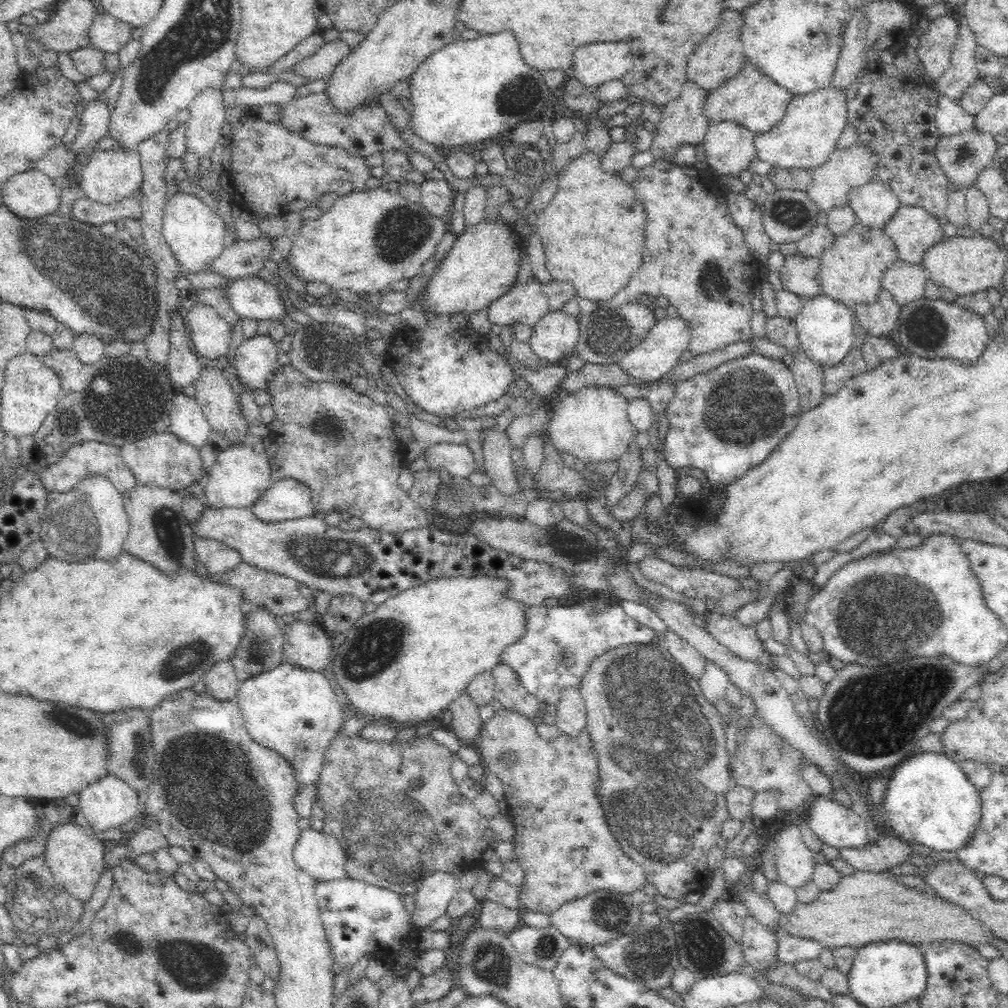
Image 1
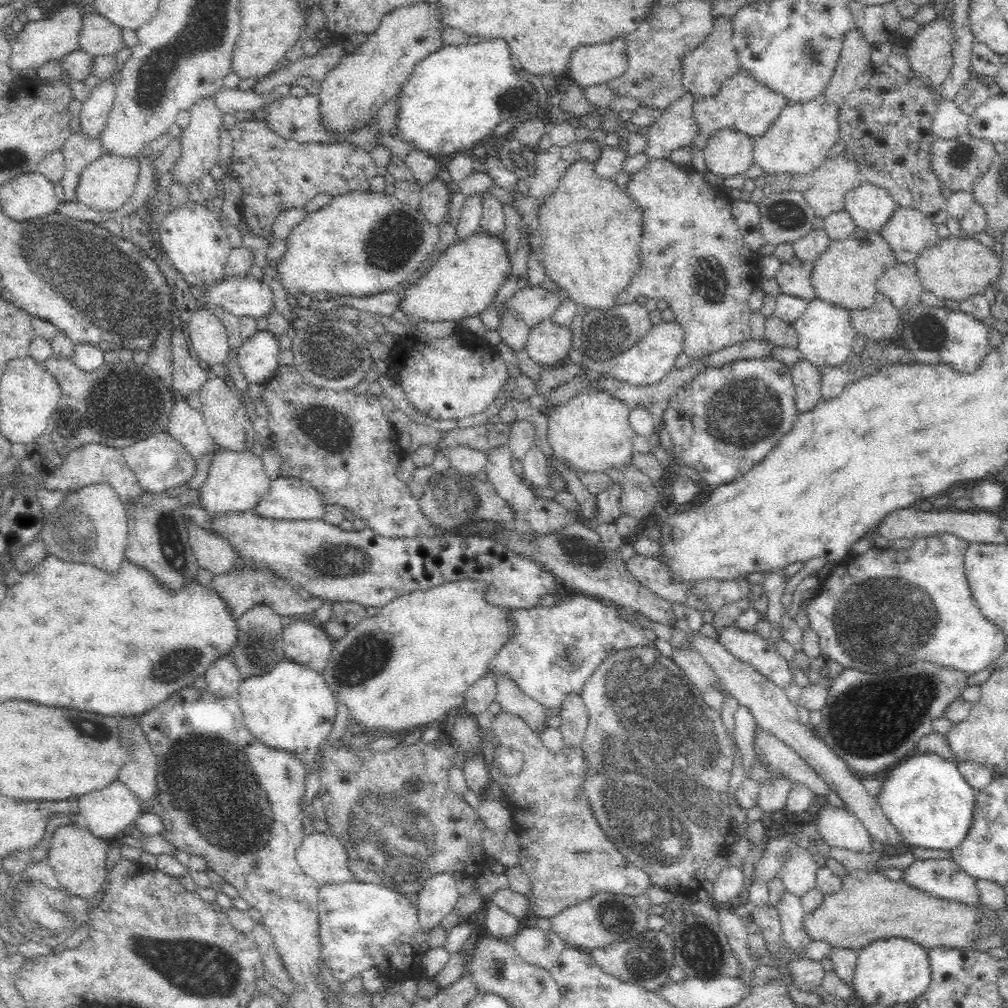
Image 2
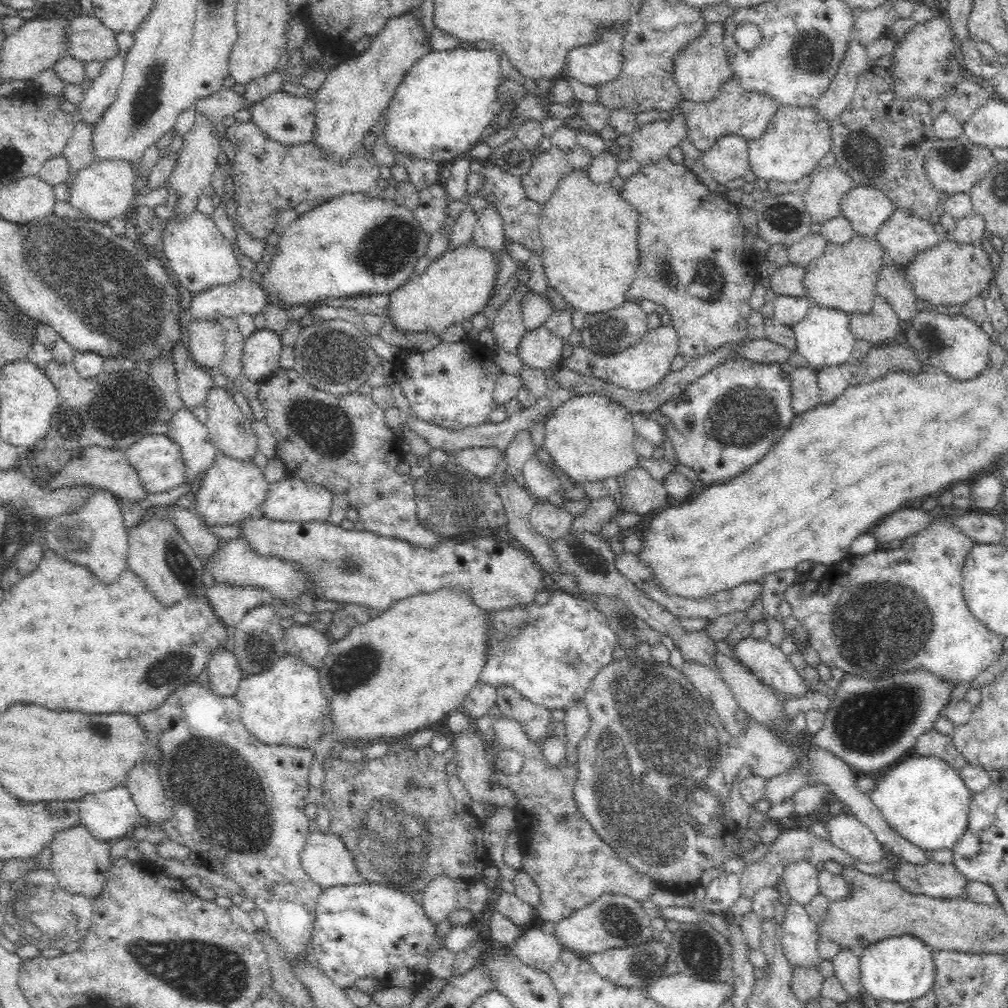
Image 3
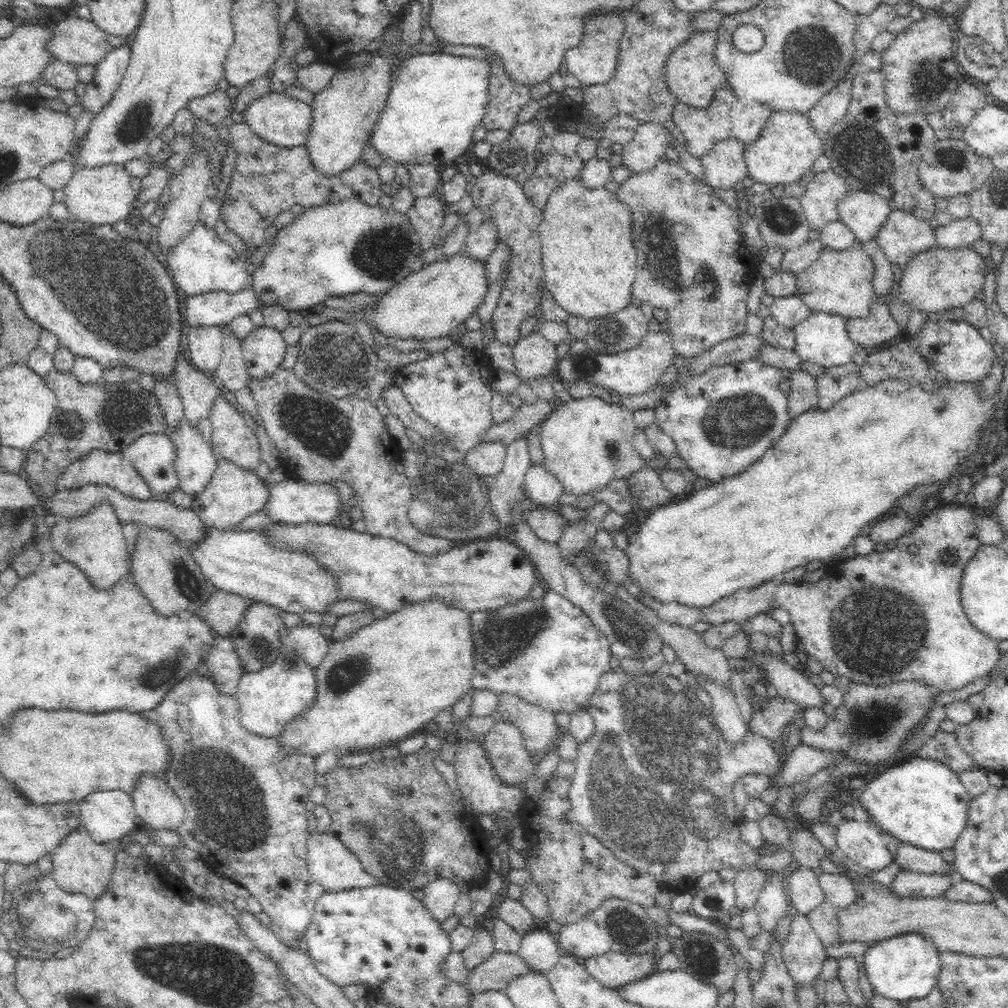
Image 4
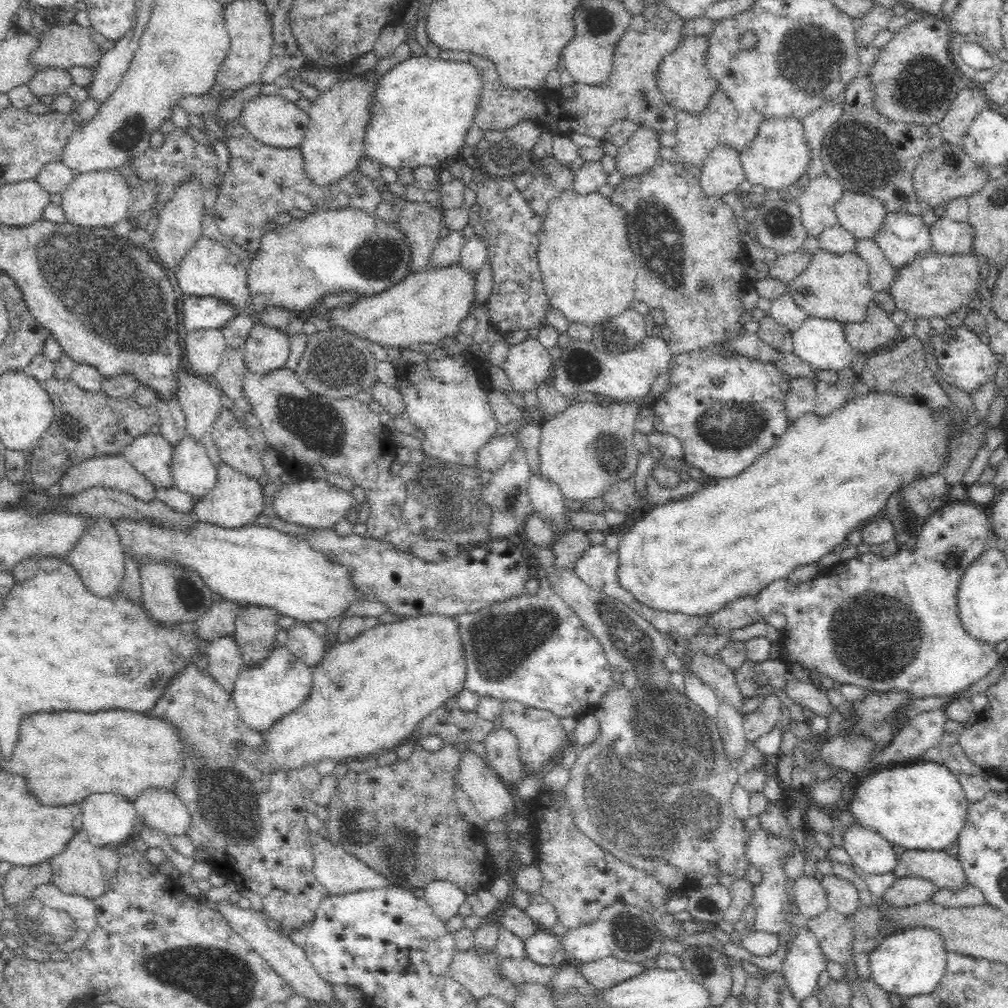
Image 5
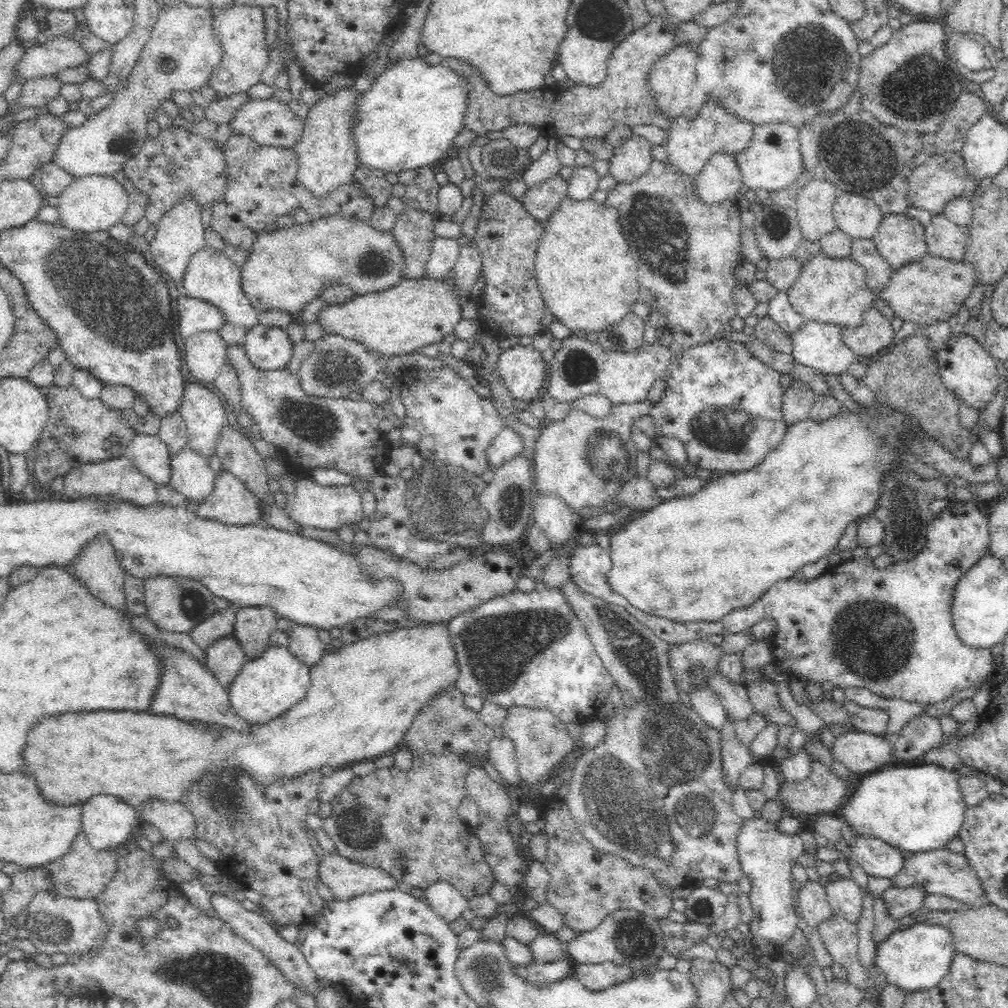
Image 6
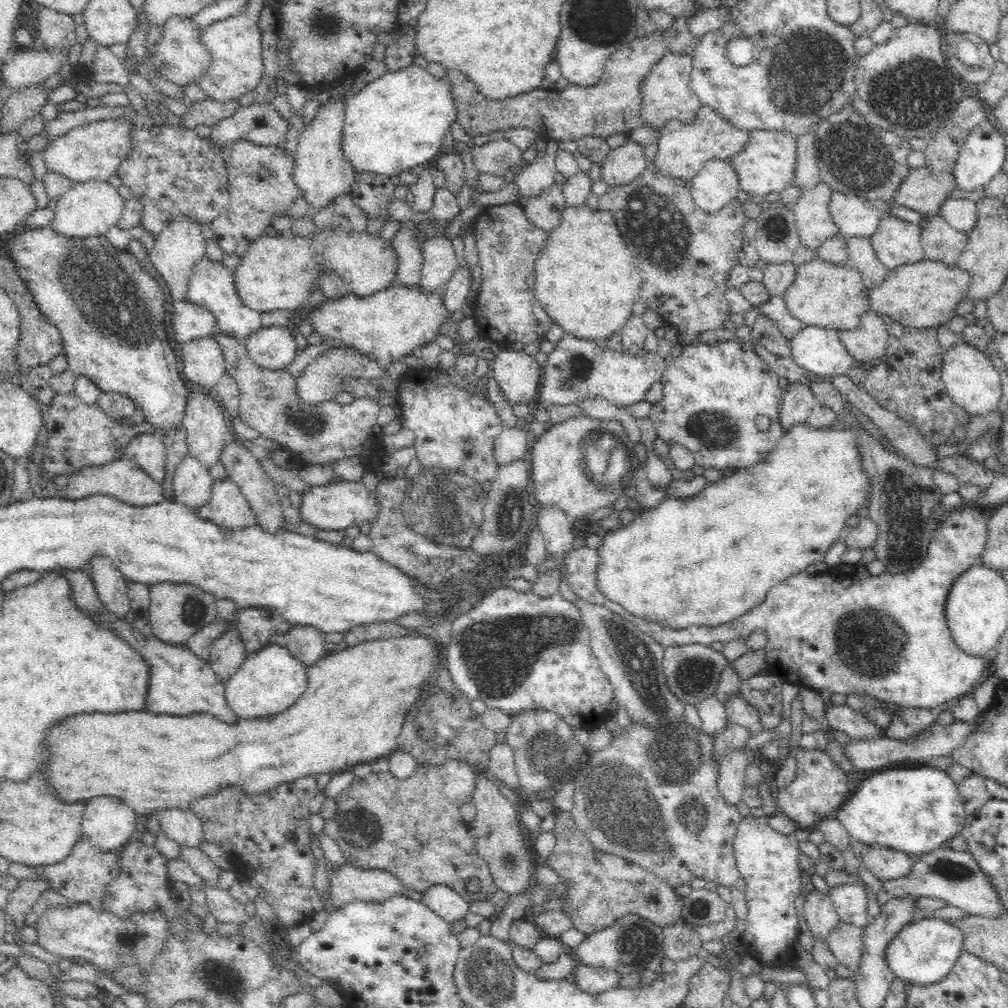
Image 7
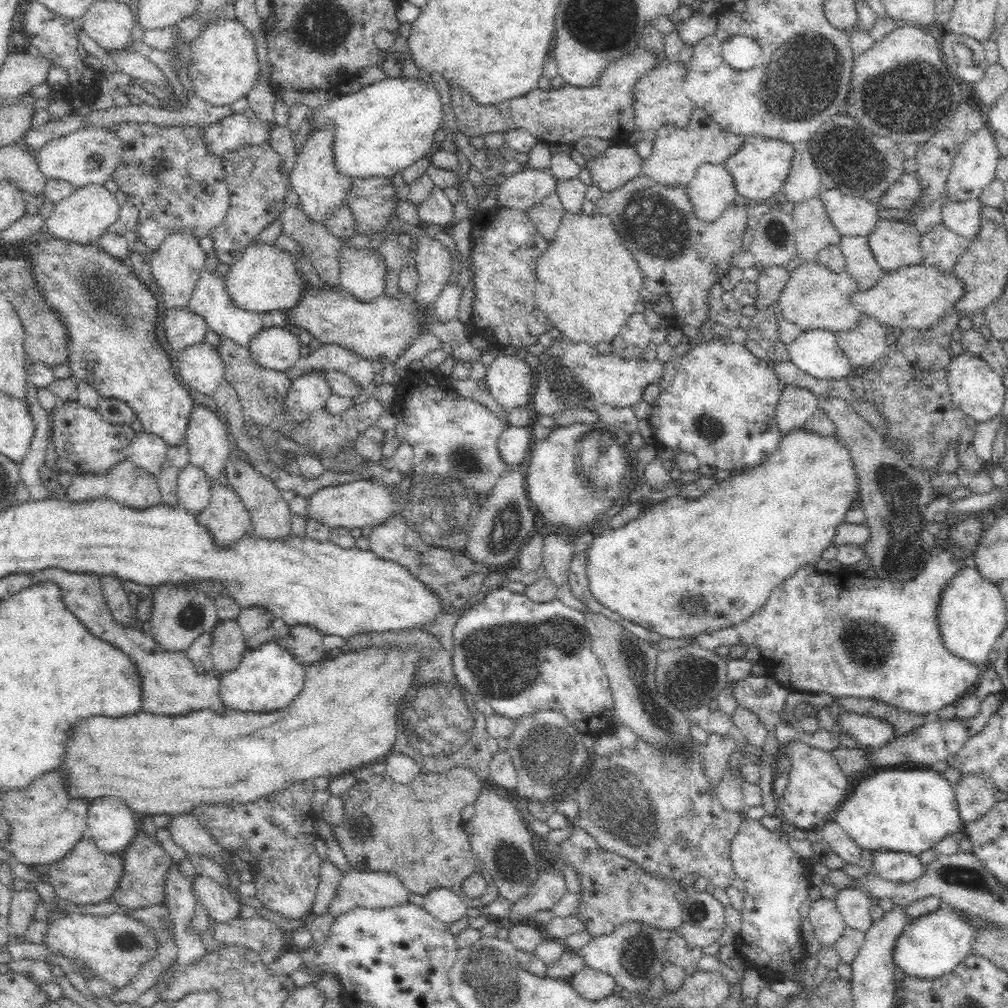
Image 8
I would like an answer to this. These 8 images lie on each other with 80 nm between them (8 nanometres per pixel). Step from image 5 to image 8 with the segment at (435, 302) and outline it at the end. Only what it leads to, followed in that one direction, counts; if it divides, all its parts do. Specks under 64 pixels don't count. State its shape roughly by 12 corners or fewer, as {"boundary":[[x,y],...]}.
{"boundary":[[308,289],[288,322],[394,363],[434,320],[412,294]]}

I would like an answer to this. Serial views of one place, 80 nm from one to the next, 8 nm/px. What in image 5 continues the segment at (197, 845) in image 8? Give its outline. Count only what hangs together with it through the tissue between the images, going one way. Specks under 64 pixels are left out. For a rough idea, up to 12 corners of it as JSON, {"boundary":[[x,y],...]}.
{"boundary":[[168,788],[133,800],[140,825],[184,835],[185,804]]}

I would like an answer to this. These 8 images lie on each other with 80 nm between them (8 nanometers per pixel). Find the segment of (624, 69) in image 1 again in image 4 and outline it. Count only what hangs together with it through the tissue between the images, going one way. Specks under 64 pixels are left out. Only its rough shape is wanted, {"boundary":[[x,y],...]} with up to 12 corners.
{"boundary":[[626,17],[586,22],[563,72],[582,85],[616,76]]}

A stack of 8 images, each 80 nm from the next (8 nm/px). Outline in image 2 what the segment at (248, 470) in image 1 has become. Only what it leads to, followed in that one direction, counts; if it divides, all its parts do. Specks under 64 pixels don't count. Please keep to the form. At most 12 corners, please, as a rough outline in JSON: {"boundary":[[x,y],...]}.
{"boundary":[[222,449],[199,503],[210,516],[254,509],[270,488],[264,456]]}

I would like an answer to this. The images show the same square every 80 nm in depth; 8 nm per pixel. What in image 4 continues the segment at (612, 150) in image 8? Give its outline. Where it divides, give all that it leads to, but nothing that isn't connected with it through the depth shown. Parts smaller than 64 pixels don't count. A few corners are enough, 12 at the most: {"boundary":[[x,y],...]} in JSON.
{"boundary":[[643,121],[623,147],[632,173],[653,168],[675,139],[665,124]]}

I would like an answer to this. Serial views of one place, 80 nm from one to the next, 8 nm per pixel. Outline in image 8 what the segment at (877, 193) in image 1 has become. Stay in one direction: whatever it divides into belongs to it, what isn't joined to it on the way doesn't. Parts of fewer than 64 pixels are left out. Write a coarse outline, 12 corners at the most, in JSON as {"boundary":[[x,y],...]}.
{"boundary":[[823,187],[820,197],[841,235],[866,237],[879,208]]}

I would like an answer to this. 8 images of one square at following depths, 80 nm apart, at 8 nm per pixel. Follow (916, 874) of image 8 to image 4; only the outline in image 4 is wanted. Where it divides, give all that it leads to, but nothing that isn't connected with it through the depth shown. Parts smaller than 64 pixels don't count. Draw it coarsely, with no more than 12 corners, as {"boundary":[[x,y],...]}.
{"boundary":[[856,816],[833,832],[845,858],[879,871],[893,863],[876,827]]}

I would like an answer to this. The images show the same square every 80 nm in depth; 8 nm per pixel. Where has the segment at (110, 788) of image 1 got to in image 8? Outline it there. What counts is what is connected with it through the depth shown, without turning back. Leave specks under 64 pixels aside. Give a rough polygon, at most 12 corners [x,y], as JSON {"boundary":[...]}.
{"boundary":[[120,798],[89,802],[86,836],[104,854],[121,854],[137,835]]}

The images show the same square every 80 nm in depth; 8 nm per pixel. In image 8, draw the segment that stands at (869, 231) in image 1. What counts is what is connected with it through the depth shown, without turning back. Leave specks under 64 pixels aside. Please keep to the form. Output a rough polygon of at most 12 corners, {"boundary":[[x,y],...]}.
{"boundary":[[818,260],[788,277],[778,303],[800,330],[852,330],[862,290]]}

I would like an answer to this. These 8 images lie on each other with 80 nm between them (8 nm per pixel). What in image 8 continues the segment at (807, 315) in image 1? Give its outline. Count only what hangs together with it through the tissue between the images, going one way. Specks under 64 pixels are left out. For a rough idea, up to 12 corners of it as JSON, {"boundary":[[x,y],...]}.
{"boundary":[[806,330],[787,346],[789,360],[814,378],[853,372],[831,330]]}

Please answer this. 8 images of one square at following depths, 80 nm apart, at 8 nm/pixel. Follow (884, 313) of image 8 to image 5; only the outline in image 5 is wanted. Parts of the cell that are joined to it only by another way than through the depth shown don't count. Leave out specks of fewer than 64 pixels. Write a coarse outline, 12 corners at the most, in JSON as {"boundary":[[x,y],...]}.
{"boundary":[[974,252],[917,254],[890,292],[911,317],[948,317],[983,290]]}

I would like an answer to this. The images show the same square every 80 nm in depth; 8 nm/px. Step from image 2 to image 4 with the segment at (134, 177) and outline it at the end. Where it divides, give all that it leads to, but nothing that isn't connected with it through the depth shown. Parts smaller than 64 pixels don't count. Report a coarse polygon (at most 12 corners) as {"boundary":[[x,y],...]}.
{"boundary":[[125,164],[82,166],[64,188],[72,217],[125,220],[134,208]]}

